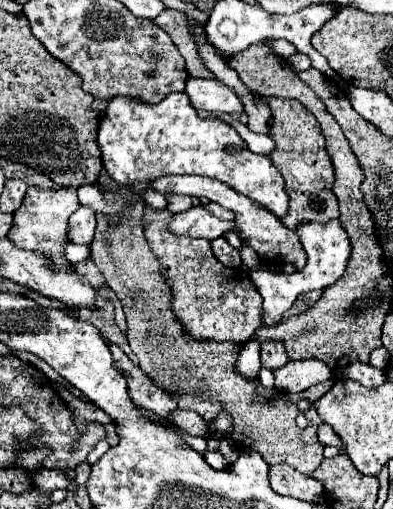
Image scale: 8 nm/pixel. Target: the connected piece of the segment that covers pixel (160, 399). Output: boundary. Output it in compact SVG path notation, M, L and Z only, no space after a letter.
M111 344L111 354L115 358L115 366L127 378L131 400L141 408L155 412L161 420L171 424L171 414L175 410L179 410L171 392L167 392L167 390L163 390L163 386L155 384L139 366L135 366L127 358L127 354L117 344Z

